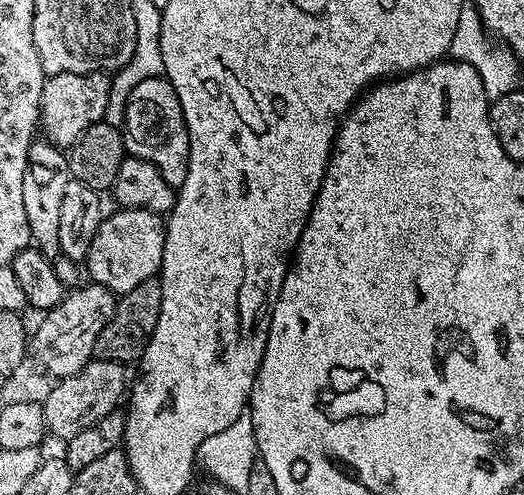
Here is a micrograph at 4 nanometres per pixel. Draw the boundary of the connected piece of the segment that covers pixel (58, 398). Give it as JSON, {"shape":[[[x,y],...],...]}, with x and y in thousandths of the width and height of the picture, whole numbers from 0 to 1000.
{"shape":[[[176,727],[139,760],[111,766],[80,814],[88,867],[97,877],[105,875],[115,889],[126,889],[147,881],[147,873],[162,873],[170,857],[185,857],[193,840],[208,840],[208,832],[216,832],[237,810],[246,780],[246,764],[242,772],[242,756],[235,747],[240,745],[233,731]]]}

